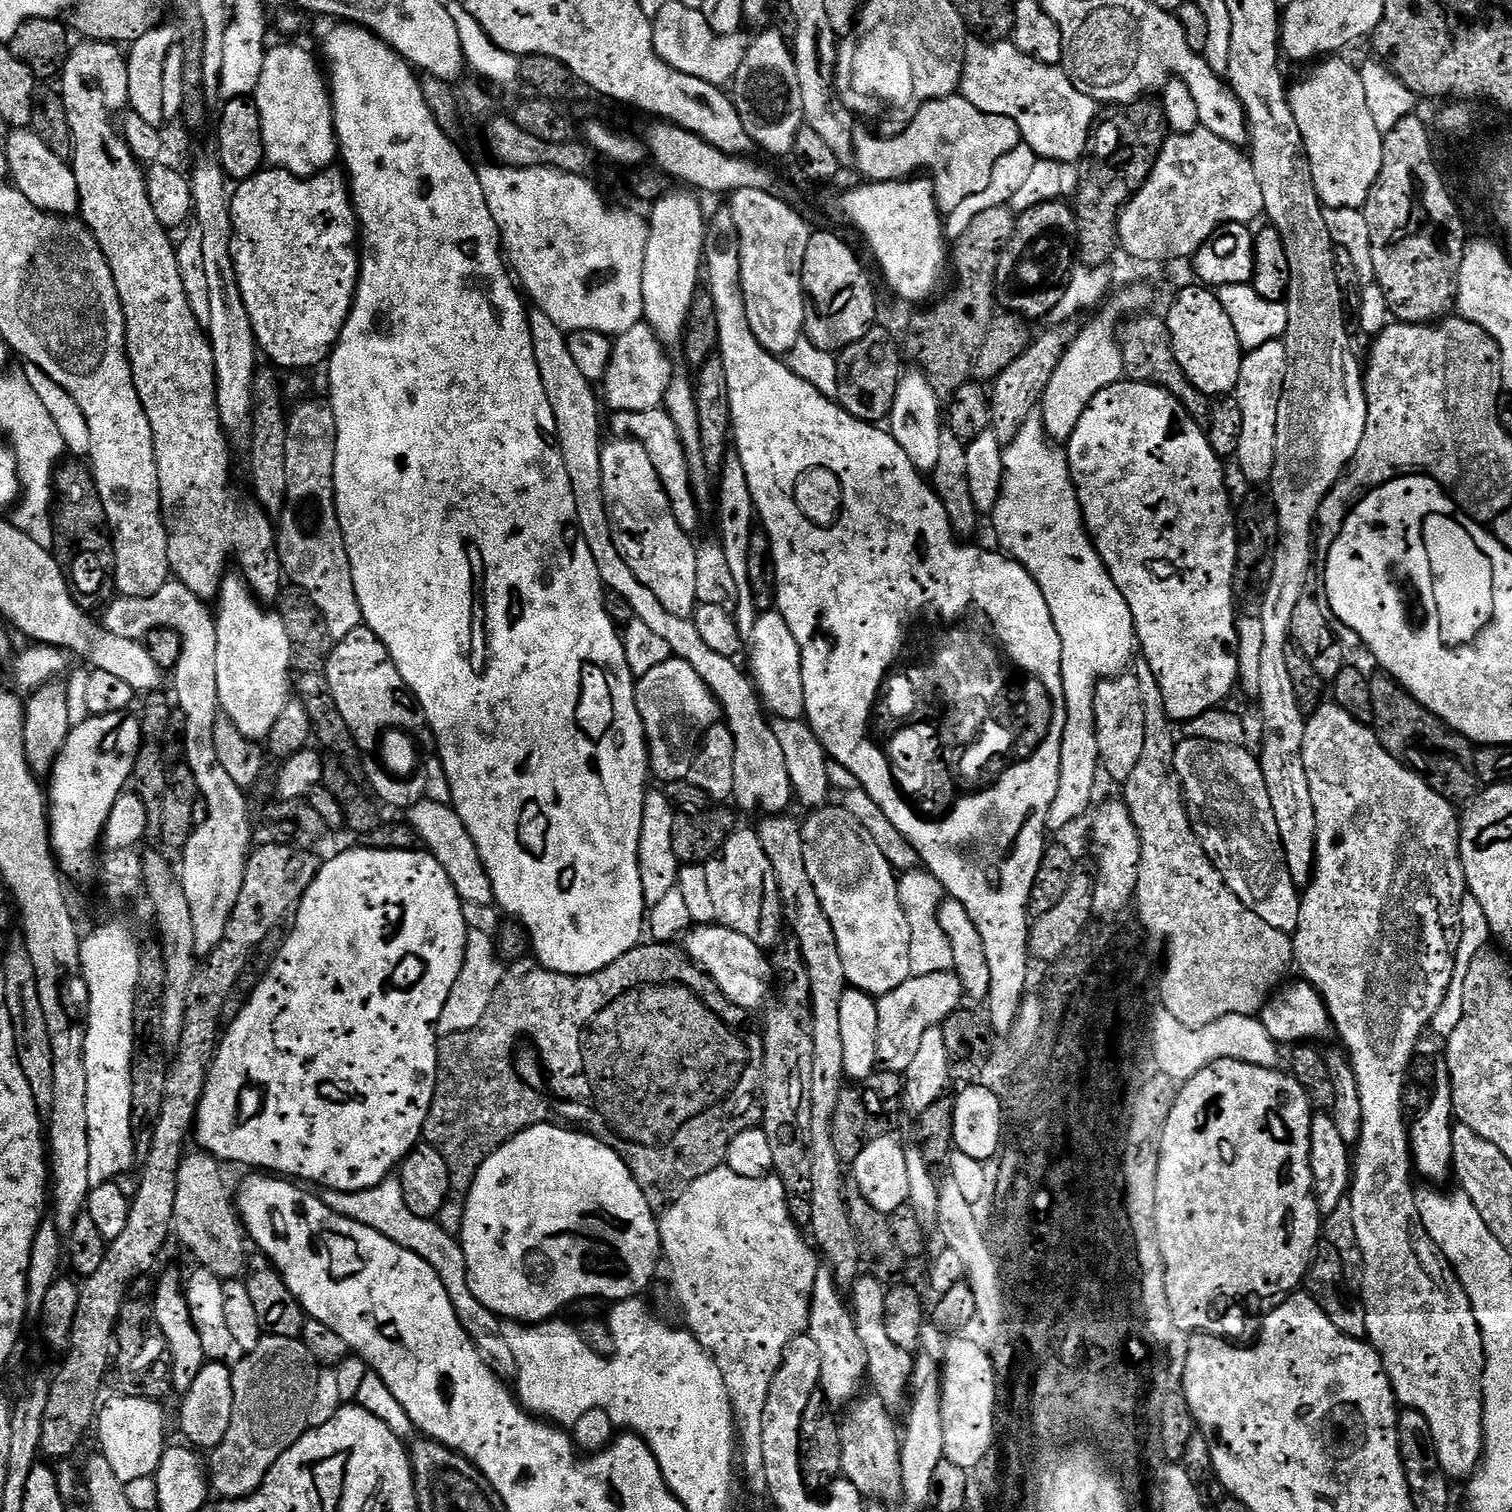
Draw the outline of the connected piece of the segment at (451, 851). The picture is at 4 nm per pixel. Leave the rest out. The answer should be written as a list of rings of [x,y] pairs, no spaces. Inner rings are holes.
[[[427,798],[418,801],[413,808],[407,809],[406,822],[416,831],[417,841],[446,870],[446,878],[454,882],[454,890],[463,902],[475,902],[478,906],[493,903],[492,883],[486,874],[486,866],[470,838],[470,830],[458,818],[451,804],[439,804]]]

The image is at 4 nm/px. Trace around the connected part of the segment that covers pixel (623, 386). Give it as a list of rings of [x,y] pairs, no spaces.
[[[647,322],[635,324],[630,326],[630,330],[619,333],[612,345],[612,363],[602,381],[603,403],[607,407],[609,404],[613,413],[661,407],[674,375],[672,360],[667,351],[669,349],[656,337],[656,331]]]

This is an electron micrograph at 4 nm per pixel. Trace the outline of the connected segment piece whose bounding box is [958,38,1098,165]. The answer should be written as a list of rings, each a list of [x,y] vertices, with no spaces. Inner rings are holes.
[[[979,38],[969,39],[968,45],[964,48],[964,69],[958,92],[974,106],[978,106],[978,110],[1010,118],[1018,126],[1021,141],[1028,144],[1030,150],[1034,150],[1037,158],[1055,160],[1059,165],[1076,164],[1084,159],[1090,133],[1098,120],[1096,101],[1088,97],[1087,91],[1077,87],[1063,67],[1038,62],[1022,54],[1022,50],[1018,50],[1011,42],[992,43]]]

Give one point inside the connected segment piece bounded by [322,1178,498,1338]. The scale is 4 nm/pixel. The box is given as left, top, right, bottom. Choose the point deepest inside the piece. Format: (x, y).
(383, 1207)

